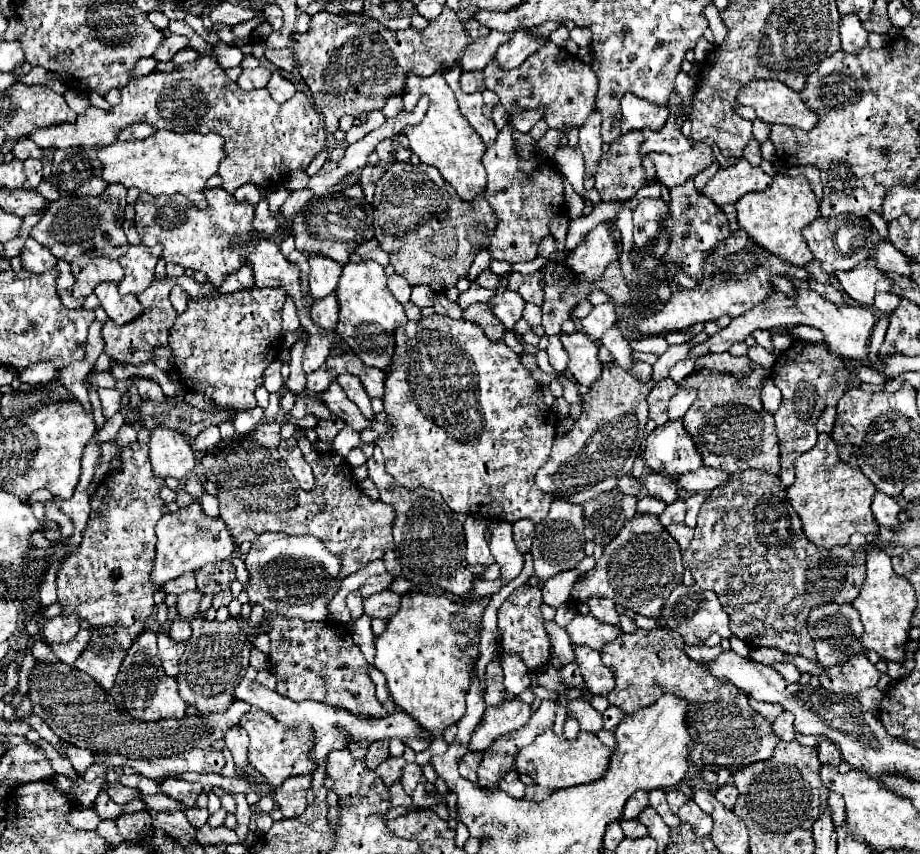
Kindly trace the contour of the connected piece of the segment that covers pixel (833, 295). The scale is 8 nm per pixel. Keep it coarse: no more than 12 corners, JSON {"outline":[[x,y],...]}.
{"outline":[[809,282],[811,290],[831,300],[835,306],[843,306],[843,294],[837,288]]}

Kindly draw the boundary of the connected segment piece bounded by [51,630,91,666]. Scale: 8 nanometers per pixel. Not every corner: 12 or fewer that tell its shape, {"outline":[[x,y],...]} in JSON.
{"outline":[[79,630],[71,642],[53,646],[61,662],[73,666],[91,632]]}

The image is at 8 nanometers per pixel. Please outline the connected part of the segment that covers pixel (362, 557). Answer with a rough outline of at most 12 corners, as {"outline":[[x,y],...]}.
{"outline":[[263,422],[201,460],[237,544],[319,538],[341,580],[394,550],[393,506],[345,458],[309,450],[315,488]]}

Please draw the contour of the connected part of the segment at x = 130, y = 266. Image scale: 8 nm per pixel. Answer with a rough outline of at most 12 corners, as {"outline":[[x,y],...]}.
{"outline":[[161,244],[129,246],[121,294],[141,294],[153,280]]}

